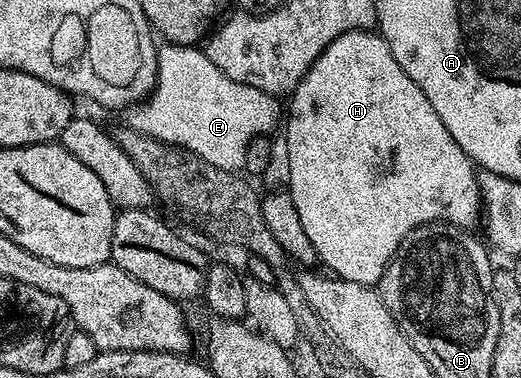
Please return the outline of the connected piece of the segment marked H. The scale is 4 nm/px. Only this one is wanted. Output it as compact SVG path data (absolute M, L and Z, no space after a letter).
M376 31L348 32L335 38L335 42L328 44L319 54L319 58L315 58L315 62L291 94L289 102L287 119L284 121L285 132L283 132L283 139L287 142L287 150L291 158L291 182L287 191L295 202L295 210L299 210L299 219L303 221L303 231L307 233L307 238L311 238L311 246L315 246L318 261L322 265L325 263L324 267L334 277L370 286L380 285L381 275L385 273L389 259L396 254L397 247L405 241L405 236L412 228L424 229L426 225L440 223L453 224L456 228L466 230L473 230L476 224L478 227L483 216L483 197L477 181L478 169L473 161L462 153L459 142L455 142L451 134L447 134L447 126L443 126L439 114L435 114L435 106L427 102L427 94L423 94L423 90L419 90L419 86L411 82L403 66L395 62L387 42Z

